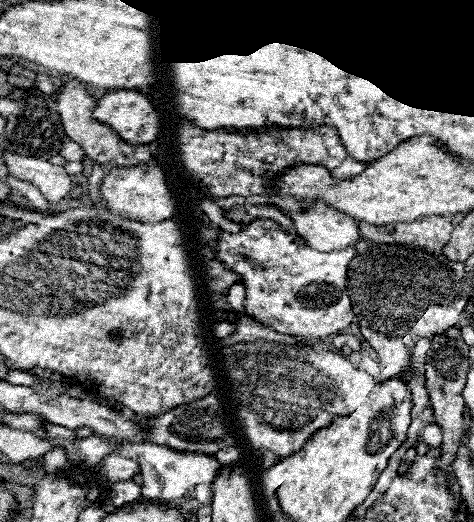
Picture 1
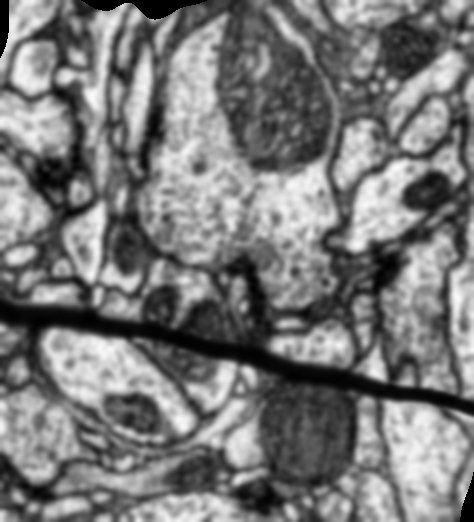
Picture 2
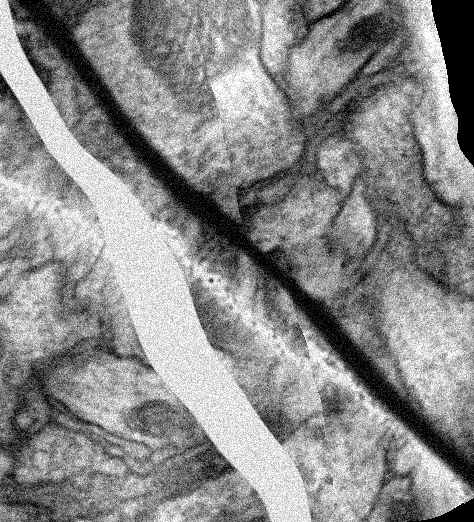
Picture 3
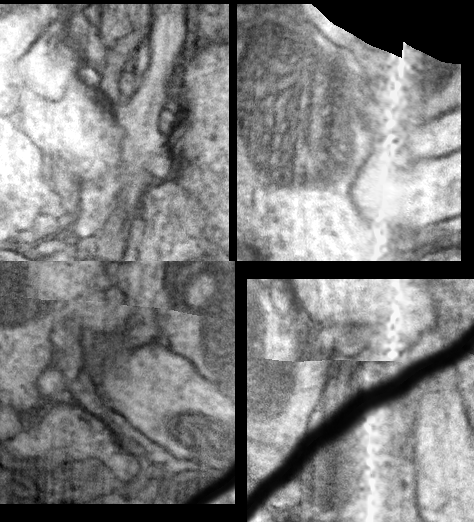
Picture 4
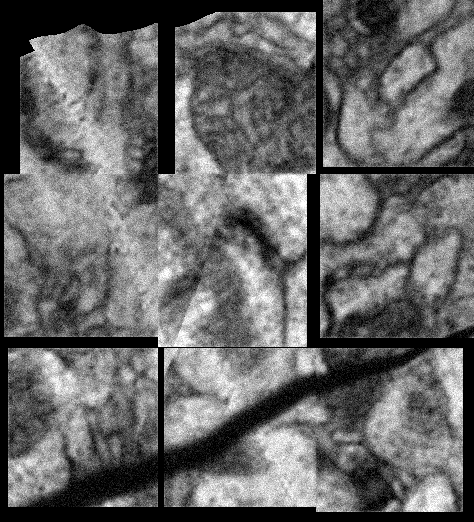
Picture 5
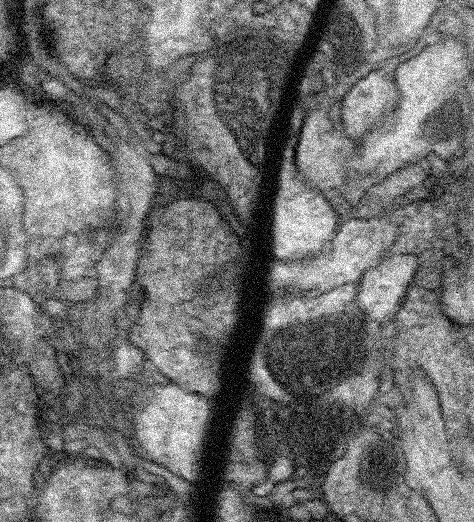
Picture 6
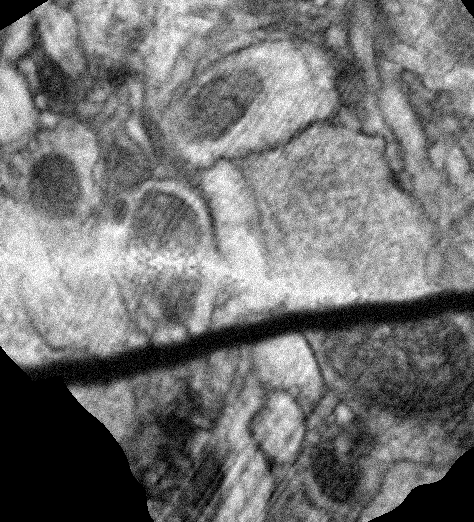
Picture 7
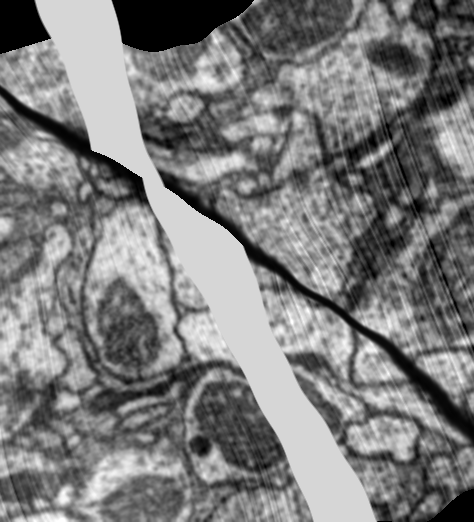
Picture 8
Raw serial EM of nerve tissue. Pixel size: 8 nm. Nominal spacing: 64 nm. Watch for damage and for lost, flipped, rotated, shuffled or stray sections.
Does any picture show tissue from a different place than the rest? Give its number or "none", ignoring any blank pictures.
none

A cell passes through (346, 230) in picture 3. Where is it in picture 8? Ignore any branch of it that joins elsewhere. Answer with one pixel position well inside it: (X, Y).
(384, 435)

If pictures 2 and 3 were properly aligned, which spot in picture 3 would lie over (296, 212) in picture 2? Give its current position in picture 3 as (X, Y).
(238, 96)

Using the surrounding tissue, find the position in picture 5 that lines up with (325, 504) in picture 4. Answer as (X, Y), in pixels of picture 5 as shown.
(350, 424)

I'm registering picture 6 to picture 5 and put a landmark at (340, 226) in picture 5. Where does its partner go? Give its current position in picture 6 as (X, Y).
(284, 244)

